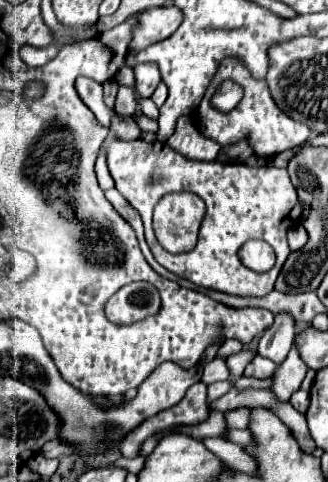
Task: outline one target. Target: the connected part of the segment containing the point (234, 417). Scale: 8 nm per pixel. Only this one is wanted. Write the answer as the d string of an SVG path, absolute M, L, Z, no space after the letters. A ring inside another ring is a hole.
M233 409L225 413L225 423L231 429L247 429L249 423L249 409Z

